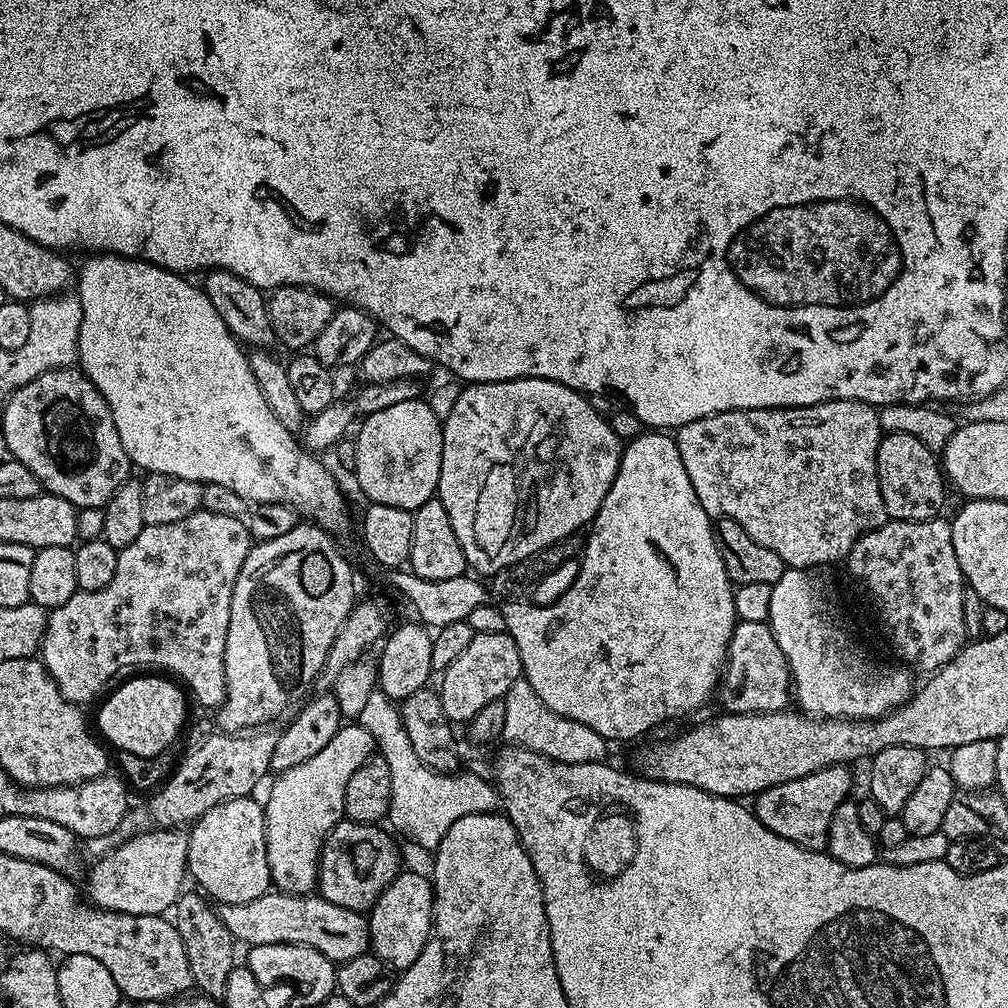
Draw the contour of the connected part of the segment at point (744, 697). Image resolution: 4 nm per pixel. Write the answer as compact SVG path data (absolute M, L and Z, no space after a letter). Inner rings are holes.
M740 620L733 628L732 636L728 639L728 655L726 667L722 672L722 684L723 680L724 689L720 692L720 700L724 703L725 713L746 716L761 712L778 712L787 705L784 703L788 700L788 692L790 696L790 673L782 650L767 623Z

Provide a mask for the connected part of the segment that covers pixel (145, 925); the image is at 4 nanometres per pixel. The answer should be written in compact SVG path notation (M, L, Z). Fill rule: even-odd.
M163 915L142 916L142 932L136 940L122 950L102 952L96 954L98 962L110 970L115 991L125 992L132 1000L143 1002L145 1000L171 1001L173 998L183 997L184 991L193 987L190 962L187 960L187 951L184 949L183 940L179 930L171 919Z

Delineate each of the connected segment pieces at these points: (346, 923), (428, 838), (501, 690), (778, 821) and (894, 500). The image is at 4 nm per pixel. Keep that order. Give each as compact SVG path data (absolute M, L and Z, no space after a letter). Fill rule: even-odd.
M269 891L254 898L254 902L220 904L218 913L233 939L244 946L254 944L280 944L280 938L298 938L301 942L314 942L322 946L324 957L333 962L358 958L369 951L368 921L361 913L334 906L319 894L289 894Z
M374 690L363 705L358 722L376 739L378 755L390 766L392 775L392 801L388 807L387 819L396 828L409 832L424 848L435 850L442 838L463 816L476 812L492 812L498 804L498 792L480 776L460 776L436 772L414 754L410 738L404 729L402 708L386 693Z
M507 632L473 635L470 646L466 646L466 651L454 662L450 662L450 666L442 673L441 680L444 681L440 684L440 708L444 711L443 719L448 722L457 722L456 720L469 722L475 719L483 708L490 706L495 700L503 700L505 694L514 686L516 680L521 679L521 676L518 646L512 636Z
M833 766L812 772L809 776L794 778L790 782L775 784L755 797L756 817L774 834L819 852L828 847L828 831L840 805L849 799L848 791L852 788L852 776L844 766Z
M889 432L881 435L876 473L884 505L893 520L931 520L944 504L946 482L938 465L937 453L914 434Z

